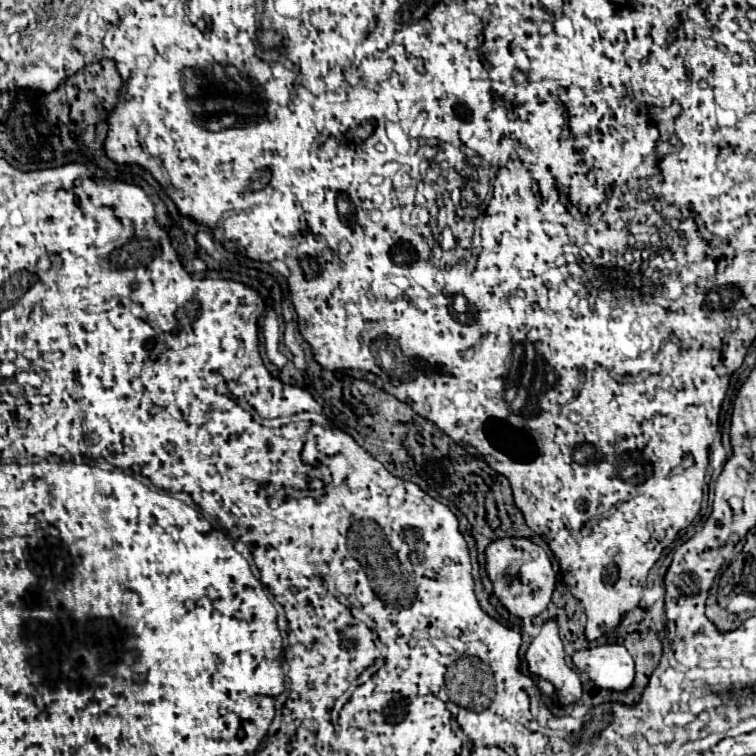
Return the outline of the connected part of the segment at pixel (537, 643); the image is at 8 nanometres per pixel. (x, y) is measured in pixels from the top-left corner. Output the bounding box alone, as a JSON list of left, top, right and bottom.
[527,621,581,705]

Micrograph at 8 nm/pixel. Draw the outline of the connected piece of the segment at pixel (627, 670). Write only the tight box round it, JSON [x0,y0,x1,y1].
[573,643,633,691]

